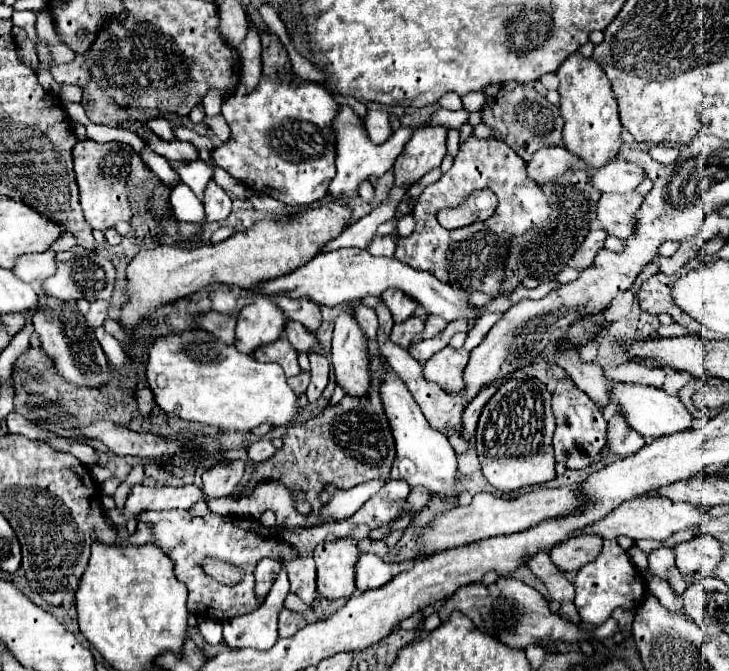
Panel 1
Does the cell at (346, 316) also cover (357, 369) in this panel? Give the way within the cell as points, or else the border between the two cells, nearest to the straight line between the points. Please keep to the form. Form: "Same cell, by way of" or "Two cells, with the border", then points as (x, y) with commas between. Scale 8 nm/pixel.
Same cell, by way of (353, 336)

